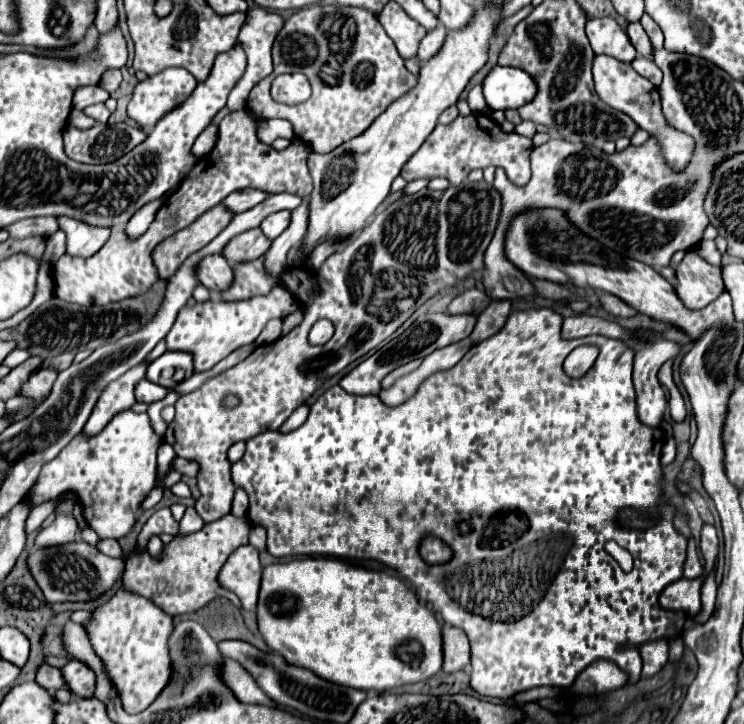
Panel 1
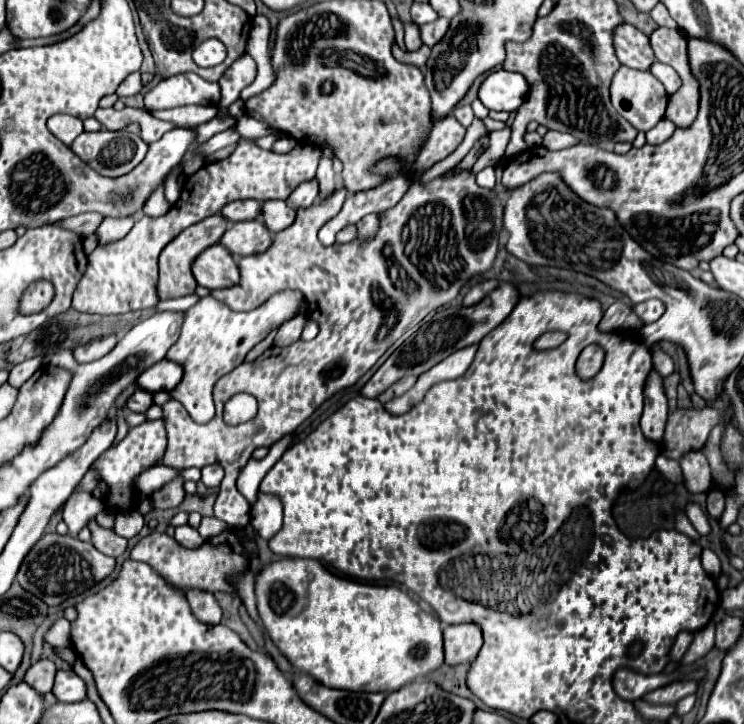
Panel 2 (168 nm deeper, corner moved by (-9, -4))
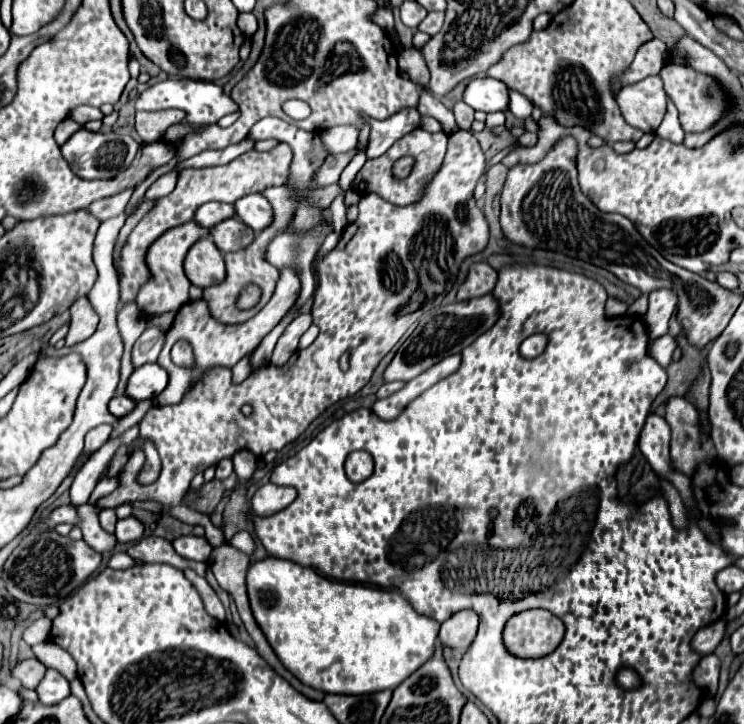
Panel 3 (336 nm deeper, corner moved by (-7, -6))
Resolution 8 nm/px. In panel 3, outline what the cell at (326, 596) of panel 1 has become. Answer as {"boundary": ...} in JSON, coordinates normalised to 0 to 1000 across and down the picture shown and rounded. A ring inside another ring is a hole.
{"boundary":[[[370,768],[335,782],[332,820],[378,917],[437,959],[480,961],[534,950],[582,906],[590,876],[590,859],[560,848],[536,818],[445,800]]]}

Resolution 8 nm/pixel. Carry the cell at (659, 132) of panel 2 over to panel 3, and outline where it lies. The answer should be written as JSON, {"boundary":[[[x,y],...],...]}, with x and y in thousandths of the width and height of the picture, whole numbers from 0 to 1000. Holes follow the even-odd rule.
{"boundary":[[[897,135],[899,141],[897,141],[897,157],[894,157],[894,163],[891,163],[891,169],[888,169],[888,174],[883,177],[883,188],[891,188],[891,191],[899,191],[899,193],[905,193],[905,196],[910,196],[910,199],[918,199],[918,191],[921,191],[921,182],[915,180],[915,174],[913,174],[913,163],[910,163],[910,149],[905,146],[905,141],[902,141],[902,135]]]}

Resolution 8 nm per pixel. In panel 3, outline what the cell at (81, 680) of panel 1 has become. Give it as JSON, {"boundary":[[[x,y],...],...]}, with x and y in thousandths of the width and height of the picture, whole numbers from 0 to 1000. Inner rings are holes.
{"boundary":[[[63,925],[60,936],[52,942],[47,953],[55,972],[77,972],[95,959],[93,942],[77,925]]]}

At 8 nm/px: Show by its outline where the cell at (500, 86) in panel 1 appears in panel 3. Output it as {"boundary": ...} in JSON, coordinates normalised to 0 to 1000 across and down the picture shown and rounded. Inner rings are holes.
{"boundary":[[[636,108],[622,127],[622,141],[636,152],[679,155],[684,149],[681,119],[663,108]]]}

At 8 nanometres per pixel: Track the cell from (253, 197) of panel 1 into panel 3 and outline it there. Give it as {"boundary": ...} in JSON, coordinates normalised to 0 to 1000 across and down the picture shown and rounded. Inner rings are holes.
{"boundary":[[[281,279],[281,282],[265,287],[259,307],[267,309],[270,315],[286,315],[289,309],[300,307],[300,301],[310,301],[310,298],[316,298],[313,285],[302,285],[297,279]]]}

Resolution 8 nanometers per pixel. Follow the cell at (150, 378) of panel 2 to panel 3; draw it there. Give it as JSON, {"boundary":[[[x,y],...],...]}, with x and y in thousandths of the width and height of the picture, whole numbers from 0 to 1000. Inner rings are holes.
{"boundary":[[[195,503],[179,511],[168,544],[187,555],[216,544],[222,533],[224,533],[224,514],[214,503]]]}

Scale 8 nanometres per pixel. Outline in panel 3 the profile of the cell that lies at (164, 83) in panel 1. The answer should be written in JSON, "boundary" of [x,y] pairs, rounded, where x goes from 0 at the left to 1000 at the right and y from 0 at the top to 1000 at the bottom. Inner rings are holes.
{"boundary":[[[224,108],[219,113],[211,113],[200,119],[184,138],[184,152],[222,152],[222,149],[241,149],[250,155],[250,163],[241,171],[230,174],[220,185],[219,192],[237,204],[242,195],[259,175],[284,174],[292,171],[294,163],[319,155],[321,146],[300,127],[297,119],[286,113],[273,113],[273,110],[257,110],[257,108]]]}

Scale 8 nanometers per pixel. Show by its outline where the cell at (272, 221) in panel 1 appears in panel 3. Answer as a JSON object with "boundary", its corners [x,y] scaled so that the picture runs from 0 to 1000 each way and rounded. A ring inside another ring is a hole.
{"boundary":[[[332,268],[329,273],[321,273],[313,285],[316,285],[316,298],[343,320],[351,320],[367,304],[364,285],[351,268]]]}

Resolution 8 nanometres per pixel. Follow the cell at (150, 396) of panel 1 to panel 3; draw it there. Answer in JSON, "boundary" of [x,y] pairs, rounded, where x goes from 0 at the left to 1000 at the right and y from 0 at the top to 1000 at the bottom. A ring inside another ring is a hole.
{"boundary":[[[157,544],[157,547],[152,547],[149,555],[147,555],[147,569],[149,569],[155,577],[163,577],[163,575],[173,572],[173,569],[179,566],[179,561],[181,561],[181,552],[171,550],[171,544]]]}

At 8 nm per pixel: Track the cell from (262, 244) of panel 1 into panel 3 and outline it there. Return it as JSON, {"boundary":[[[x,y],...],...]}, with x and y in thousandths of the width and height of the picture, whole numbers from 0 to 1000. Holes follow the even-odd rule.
{"boundary":[[[305,301],[284,315],[284,326],[297,351],[302,351],[335,340],[343,329],[343,320],[335,318],[327,307],[319,307],[319,301]]]}

